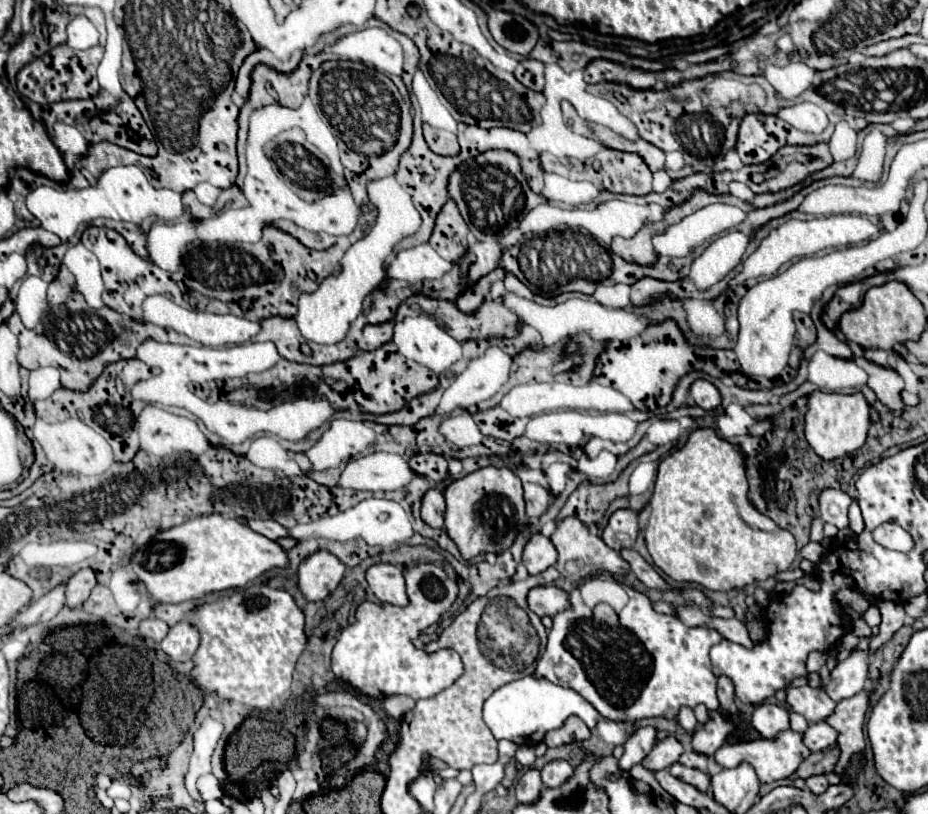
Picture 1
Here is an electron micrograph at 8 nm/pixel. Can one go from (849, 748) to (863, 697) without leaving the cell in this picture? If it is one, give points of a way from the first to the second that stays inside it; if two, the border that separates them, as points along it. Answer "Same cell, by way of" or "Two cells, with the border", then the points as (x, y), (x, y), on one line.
Same cell, by way of (855, 723)

